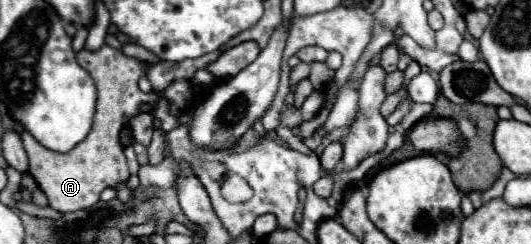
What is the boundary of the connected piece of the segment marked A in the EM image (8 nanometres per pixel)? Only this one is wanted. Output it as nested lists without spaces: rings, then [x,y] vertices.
[[[104,44],[96,52],[84,48],[76,54],[76,58],[78,64],[92,76],[98,88],[98,108],[90,134],[70,152],[60,154],[44,148],[32,134],[22,130],[22,140],[28,154],[28,172],[46,194],[50,208],[58,212],[90,208],[100,200],[100,192],[104,188],[116,186],[130,176],[124,148],[120,144],[120,130],[126,120],[134,118],[140,112],[150,112],[158,104],[158,94],[154,90],[146,94],[138,88],[138,78],[144,74],[144,66],[136,58],[128,58],[108,44]]]

